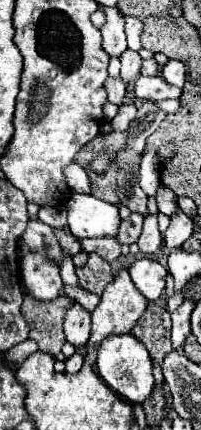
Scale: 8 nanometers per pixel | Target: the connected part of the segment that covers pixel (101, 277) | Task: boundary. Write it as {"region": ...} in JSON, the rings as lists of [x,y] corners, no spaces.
{"region":[[[89,254],[89,260],[85,266],[77,268],[77,276],[81,282],[81,288],[93,292],[93,294],[103,294],[105,286],[113,280],[109,262],[105,262],[99,254]]]}

